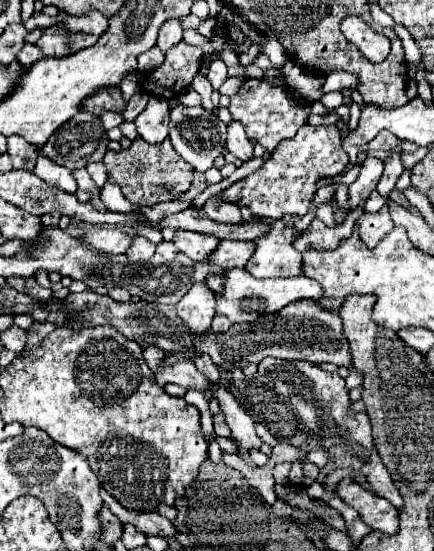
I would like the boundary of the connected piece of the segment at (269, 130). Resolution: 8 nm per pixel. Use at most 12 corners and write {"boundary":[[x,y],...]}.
{"boundary":[[245,79],[227,109],[271,153],[307,125],[310,102]]}

